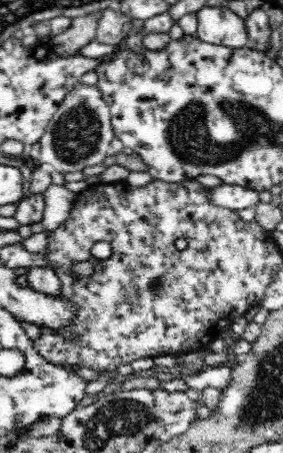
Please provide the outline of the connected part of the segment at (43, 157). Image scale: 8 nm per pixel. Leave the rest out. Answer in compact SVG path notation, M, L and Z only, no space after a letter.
M76 82L50 119L38 142L41 145L38 157L40 162L52 164L53 170L62 174L80 172L86 166L102 164L102 160L112 151L110 141L115 136L110 118L110 107L97 85Z

